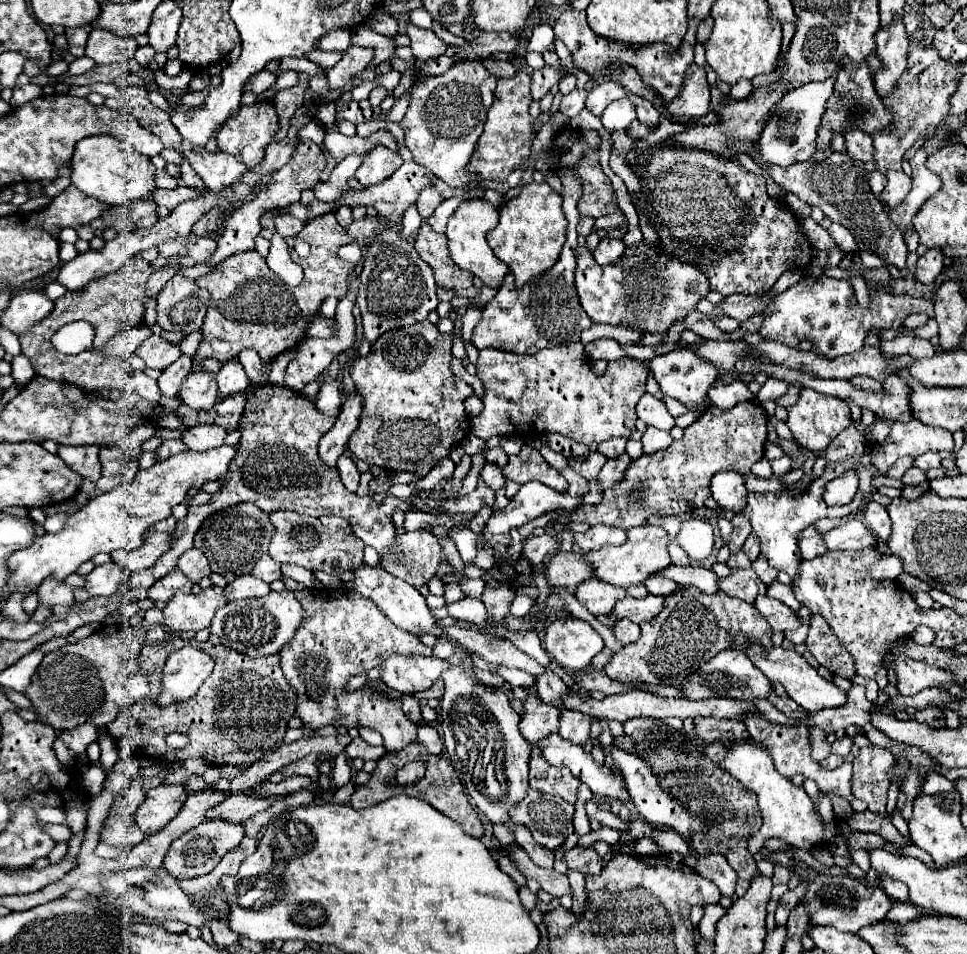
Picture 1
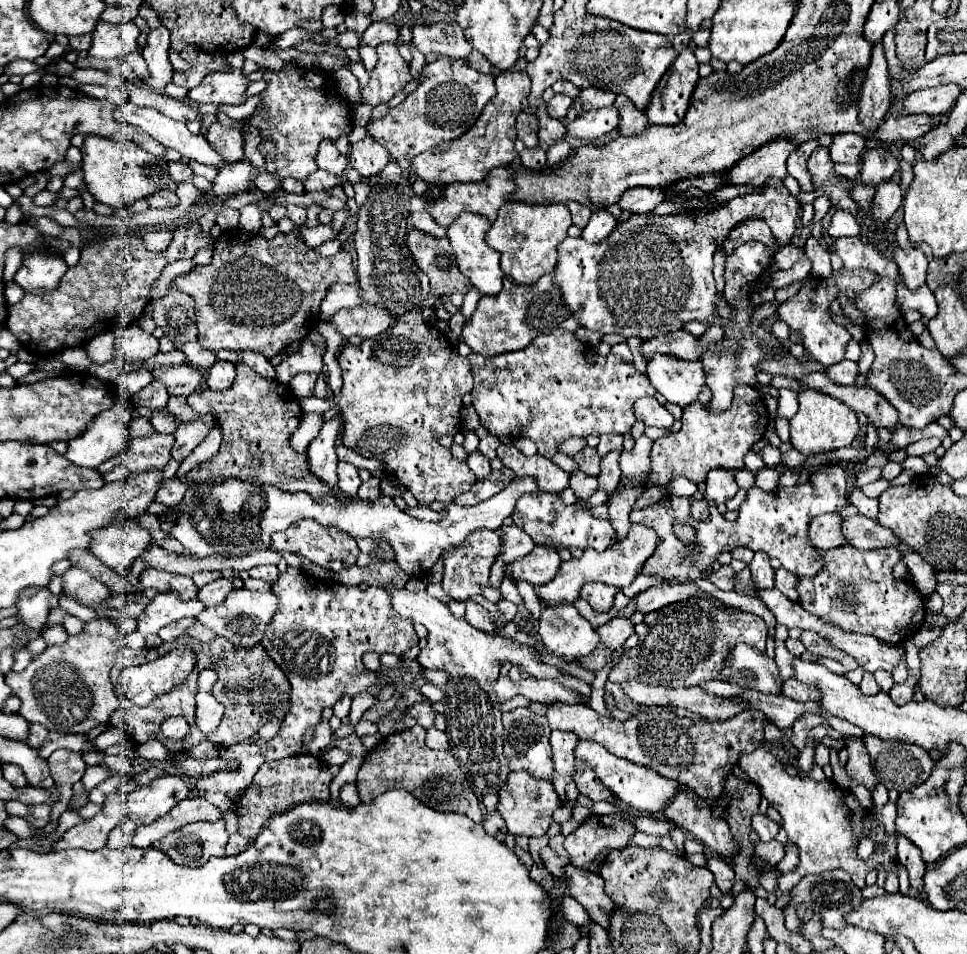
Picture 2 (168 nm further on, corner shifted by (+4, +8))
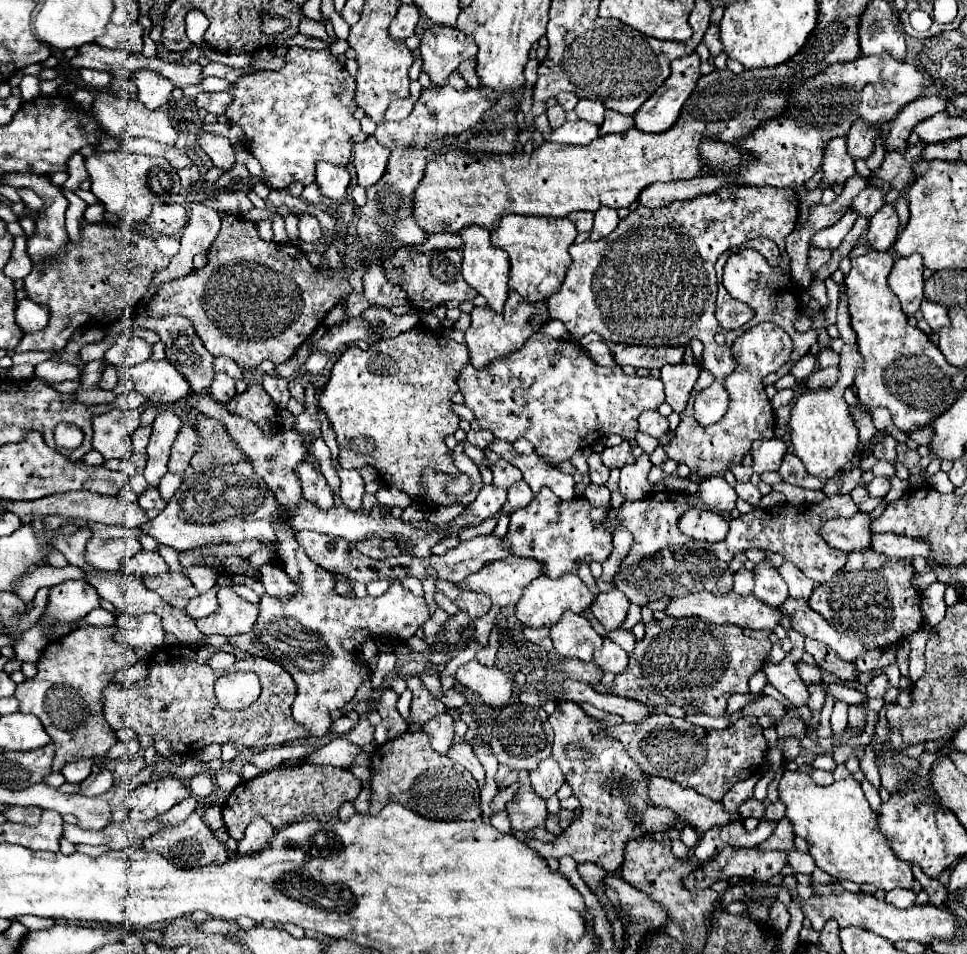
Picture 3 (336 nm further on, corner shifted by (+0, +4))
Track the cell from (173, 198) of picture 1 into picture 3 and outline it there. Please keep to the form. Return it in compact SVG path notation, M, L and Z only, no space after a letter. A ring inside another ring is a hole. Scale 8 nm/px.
M158 203L156 207L152 207L150 217L146 219L146 225L162 235L178 235L186 223L188 215L184 205L176 203Z

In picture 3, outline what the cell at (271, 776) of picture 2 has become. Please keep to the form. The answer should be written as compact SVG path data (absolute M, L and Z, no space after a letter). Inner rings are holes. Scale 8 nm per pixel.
M314 763L282 765L272 769L270 773L260 773L258 777L240 783L230 793L222 815L230 837L240 841L254 817L264 817L274 829L300 821L304 817L336 817L340 805L344 801L354 801L360 793L360 787L360 781L348 769Z

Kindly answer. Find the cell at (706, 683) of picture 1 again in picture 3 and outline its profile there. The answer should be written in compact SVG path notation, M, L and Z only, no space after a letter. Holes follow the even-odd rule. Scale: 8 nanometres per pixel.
M789 628L788 632L793 649L784 657L784 661L780 661L780 663L766 663L762 671L764 671L768 683L774 689L778 689L794 707L802 707L802 705L806 705L806 701L810 697L808 689L802 683L802 679L800 679L796 669L797 662L802 659L805 652L804 637L799 633L792 633L796 632L792 628Z

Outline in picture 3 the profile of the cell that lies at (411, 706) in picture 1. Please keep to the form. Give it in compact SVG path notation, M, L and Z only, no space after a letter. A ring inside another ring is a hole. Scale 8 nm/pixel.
M450 713L434 715L428 723L422 725L424 733L430 737L430 745L436 753L446 753L452 747L454 737L454 721Z

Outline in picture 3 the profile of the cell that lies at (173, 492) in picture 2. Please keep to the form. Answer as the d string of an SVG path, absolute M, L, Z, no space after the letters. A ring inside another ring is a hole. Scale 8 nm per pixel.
M150 487L150 489L146 489L142 495L140 495L140 499L138 499L138 505L142 507L142 509L164 509L166 507L166 503L168 501L164 501L162 499L162 495L160 495L160 491L156 489L156 487Z

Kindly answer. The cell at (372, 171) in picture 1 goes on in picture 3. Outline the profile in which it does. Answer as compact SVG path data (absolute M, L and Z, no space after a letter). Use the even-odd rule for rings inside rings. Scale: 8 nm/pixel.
M374 137L354 145L354 167L358 173L358 185L372 187L386 171L390 151L382 147Z

